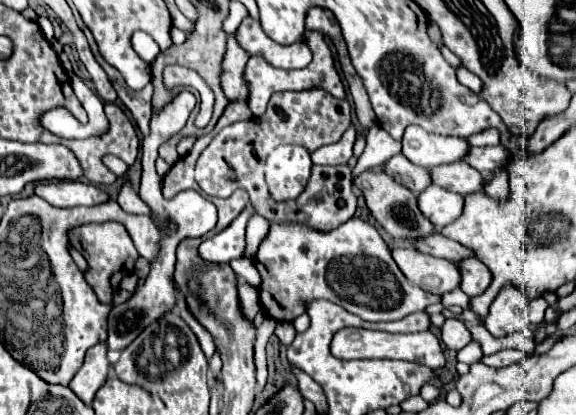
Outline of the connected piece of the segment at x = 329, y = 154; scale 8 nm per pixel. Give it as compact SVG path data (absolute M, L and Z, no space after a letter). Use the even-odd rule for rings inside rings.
M350 125L348 131L344 131L342 139L334 145L326 145L318 151L312 153L312 161L318 165L340 165L340 163L348 163L348 159L352 157L352 145L356 139L356 127Z

